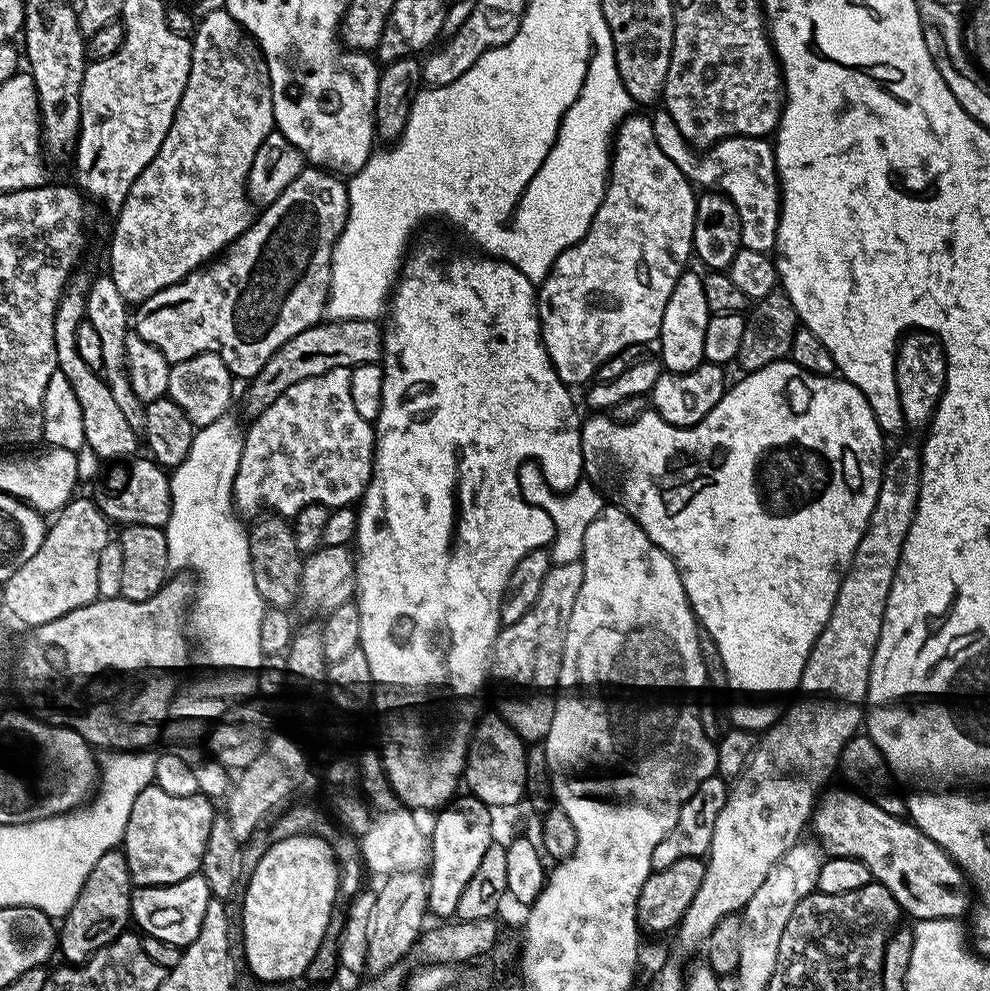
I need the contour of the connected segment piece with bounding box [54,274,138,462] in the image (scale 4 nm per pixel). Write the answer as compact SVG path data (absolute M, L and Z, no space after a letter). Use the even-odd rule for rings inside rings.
M73 275L67 289L60 295L58 310L54 314L56 367L70 382L72 397L80 407L80 430L84 433L87 451L92 451L100 460L124 462L137 455L137 429L126 422L126 414L122 414L114 394L110 394L108 381L97 369L86 366L86 362L82 362L82 354L78 354L78 326L86 319L84 311L89 283L89 277Z

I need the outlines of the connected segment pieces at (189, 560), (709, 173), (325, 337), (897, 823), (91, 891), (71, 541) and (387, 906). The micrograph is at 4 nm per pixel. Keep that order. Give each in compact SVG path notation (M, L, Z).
M229 414L218 418L218 422L210 422L210 426L196 428L190 454L186 454L182 463L170 472L172 509L170 518L163 527L168 543L168 563L173 569L187 570L198 581L198 595L190 605L190 632L195 643L196 640L200 643L200 652L204 655L205 662L212 668L224 671L190 685L185 692L184 689L177 691L170 709L172 721L166 728L166 732L176 740L190 739L207 720L219 720L237 702L251 697L248 695L252 688L254 692L257 687L257 673L266 659L262 650L262 614L266 605L262 594L258 592L258 586L254 584L248 532L240 525L241 517L234 511L232 502L234 478L238 474L238 462L242 458L244 445L242 424L240 428L234 416Z
M656 110L656 111L657 111L657 112L656 112L656 113L654 113L654 114L653 114L653 113L651 113L651 116L650 116L650 119L651 119L651 122L652 122L652 125L653 125L653 126L654 126L654 138L655 138L655 140L656 140L656 141L658 141L658 147L659 147L659 148L660 148L660 149L662 149L662 154L666 154L666 155L667 155L667 156L671 156L671 157L675 157L675 156L676 156L676 155L677 155L677 153L676 153L676 152L680 152L680 151L682 151L682 150L684 150L684 151L688 151L688 152L684 152L684 153L682 153L682 154L681 154L681 156L678 156L678 163L679 163L679 165L680 165L680 167L681 167L681 168L683 168L683 169L685 169L685 170L691 170L691 168L696 168L696 167L698 167L698 166L699 166L699 164L701 164L701 168L700 168L700 176L701 176L701 178L702 178L702 179L704 179L704 185L703 185L703 187L704 187L704 188L705 188L705 189L708 189L708 190L712 190L712 189L716 189L716 190L719 190L719 191L721 191L721 192L723 192L723 194L724 194L724 196L725 196L725 197L726 197L726 198L730 198L730 202L734 202L734 206L735 206L735 207L736 207L736 209L737 209L737 210L738 210L738 218L739 218L739 219L740 219L740 225L741 225L741 226L742 226L742 245L743 245L743 247L745 247L745 248L749 248L749 249L750 249L750 250L758 250L758 251L759 251L759 252L767 252L767 253L771 253L771 252L772 252L772 251L773 251L773 249L775 249L775 247L776 247L776 239L777 239L777 238L778 238L778 222L779 222L779 221L780 221L780 179L779 179L779 178L778 178L778 174L777 174L777 173L776 173L776 149L775 149L775 147L773 147L773 145L772 145L772 144L771 144L771 143L769 143L769 141L768 141L768 140L767 140L767 139L765 139L765 137L763 137L763 136L731 136L731 137L730 137L730 138L726 138L726 139L725 139L725 140L722 140L722 141L720 141L720 143L719 143L719 144L717 144L717 145L715 145L715 148L714 148L714 150L708 150L708 151L705 151L705 152L704 152L704 153L703 153L703 155L701 155L701 156L704 156L704 157L702 157L702 158L701 158L701 160L699 160L699 158L698 158L698 157L696 157L696 156L699 156L699 155L697 155L697 153L696 153L696 152L695 152L695 151L692 151L692 150L685 150L685 148L686 148L686 145L685 145L685 143L684 143L684 139L683 139L683 138L682 138L682 134L681 134L681 133L680 133L680 131L679 131L679 130L678 130L678 126L674 126L674 118L670 118L670 114L669 114L669 113L668 113L668 112L665 112L665 111L663 111L663 110Z
M330 320L302 330L302 334L294 334L258 370L256 376L247 381L248 389L244 392L244 412L248 418L262 414L292 384L302 382L306 378L318 378L318 374L326 374L335 368L354 369L359 364L375 364L384 355L384 332L376 320Z
M839 787L821 795L810 819L811 835L829 857L856 860L866 866L873 881L886 886L894 894L901 913L912 916L913 921L956 920L969 911L968 878L934 838L922 834L911 819L886 814L882 806L859 791Z
M113 850L102 854L102 858L98 858L98 862L94 862L94 870L90 870L90 874L86 874L86 882L82 886L82 890L78 894L74 906L63 916L62 923L59 925L59 955L64 955L68 959L65 961L69 965L75 966L83 964L85 960L90 959L94 953L102 950L102 946L114 942L114 938L118 938L129 927L132 914L133 891L132 875L128 869L128 863L126 862L123 851Z
M79 496L55 513L53 520L56 521L47 525L38 554L3 581L4 604L9 614L27 626L54 622L54 618L62 618L70 610L93 604L100 596L98 564L102 550L110 542L110 521L102 515L95 499Z
M395 872L381 884L384 885L376 892L374 910L370 910L366 936L366 968L372 974L397 967L400 959L415 949L428 912L428 881L420 872Z

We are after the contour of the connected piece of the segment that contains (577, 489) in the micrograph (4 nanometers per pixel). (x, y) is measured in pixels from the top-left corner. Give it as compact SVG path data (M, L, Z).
M525 462L516 474L516 481L520 484L520 492L526 503L546 510L546 514L550 514L550 522L554 522L556 533L550 545L553 564L569 564L583 557L586 529L590 527L590 522L594 522L594 518L598 518L598 514L606 506L606 500L600 497L601 489L591 482L576 484L569 492L555 492L544 481L543 475L545 476L545 473L539 464Z

